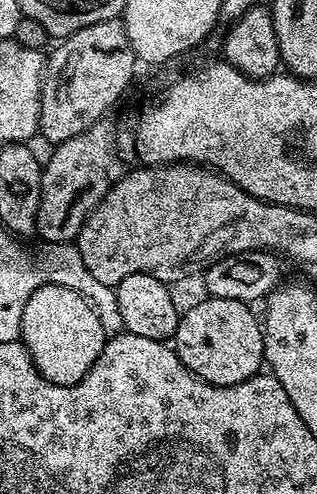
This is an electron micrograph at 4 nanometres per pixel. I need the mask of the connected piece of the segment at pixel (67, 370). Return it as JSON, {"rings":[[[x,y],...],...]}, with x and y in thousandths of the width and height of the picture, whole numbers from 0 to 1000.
{"rings":[[[167,571],[126,579],[69,623],[60,690],[95,713],[114,751],[158,777],[230,781],[284,753],[297,729],[322,713],[334,678],[322,648],[278,605],[233,583],[196,583]]]}

